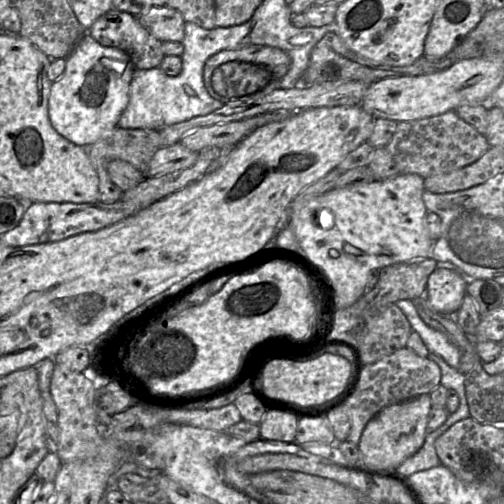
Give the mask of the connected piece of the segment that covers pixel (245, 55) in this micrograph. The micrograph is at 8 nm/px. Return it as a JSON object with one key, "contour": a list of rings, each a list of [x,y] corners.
{"contour":[[[249,46],[240,50],[223,50],[207,59],[203,69],[203,82],[208,93],[223,105],[231,101],[246,101],[251,98],[259,98],[276,89],[290,89],[296,87],[297,83],[292,87],[281,87],[281,82],[284,79],[290,68],[291,60],[289,55],[279,48],[270,46]]]}

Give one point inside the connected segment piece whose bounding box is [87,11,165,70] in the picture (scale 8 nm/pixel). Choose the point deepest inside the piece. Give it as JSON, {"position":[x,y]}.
{"position":[121,30]}

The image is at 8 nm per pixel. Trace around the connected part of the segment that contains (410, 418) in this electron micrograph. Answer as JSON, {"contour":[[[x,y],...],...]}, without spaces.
{"contour":[[[421,394],[406,401],[384,407],[366,424],[358,448],[367,469],[400,476],[396,469],[423,445],[428,430],[428,415],[432,407],[429,394]]]}

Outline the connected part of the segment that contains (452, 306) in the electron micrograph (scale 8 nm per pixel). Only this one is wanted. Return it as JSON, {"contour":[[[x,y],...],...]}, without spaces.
{"contour":[[[436,268],[428,277],[425,296],[434,310],[454,316],[466,295],[468,280],[461,271]]]}

